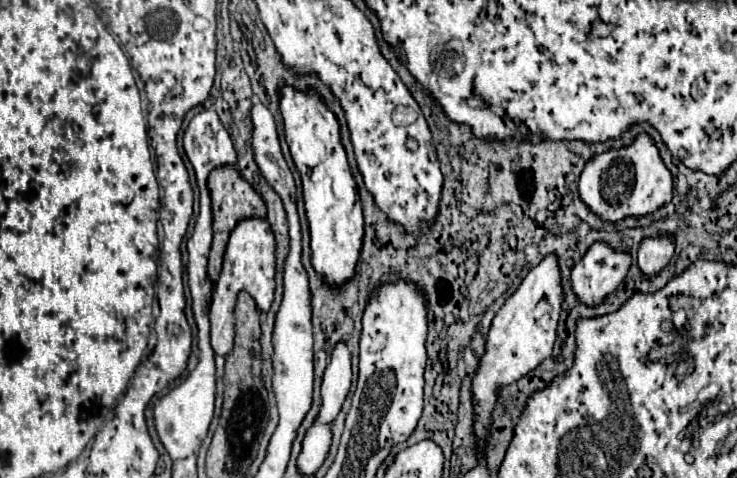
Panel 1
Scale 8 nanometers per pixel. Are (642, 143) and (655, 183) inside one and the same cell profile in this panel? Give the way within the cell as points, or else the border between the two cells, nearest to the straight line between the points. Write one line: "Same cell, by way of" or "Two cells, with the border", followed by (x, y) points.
Same cell, by way of (648, 164)

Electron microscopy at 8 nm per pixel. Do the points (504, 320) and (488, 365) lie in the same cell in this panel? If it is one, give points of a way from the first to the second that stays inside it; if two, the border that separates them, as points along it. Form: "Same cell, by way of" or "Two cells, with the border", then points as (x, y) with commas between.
Same cell, by way of (490, 343)

